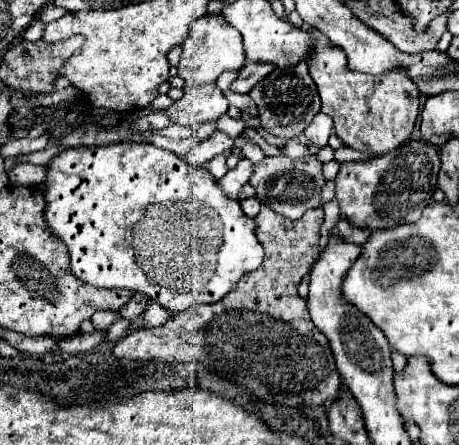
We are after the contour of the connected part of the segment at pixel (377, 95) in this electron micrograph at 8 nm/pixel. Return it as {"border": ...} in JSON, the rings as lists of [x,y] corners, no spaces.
{"border":[[[309,28],[309,32],[313,36],[311,56],[307,58],[309,74],[321,98],[321,112],[333,118],[335,134],[339,140],[345,146],[363,152],[365,156],[385,154],[403,144],[411,136],[419,114],[419,90],[407,72],[403,68],[395,68],[385,72],[383,78],[349,72],[347,56],[343,50],[331,44],[319,30]]]}

